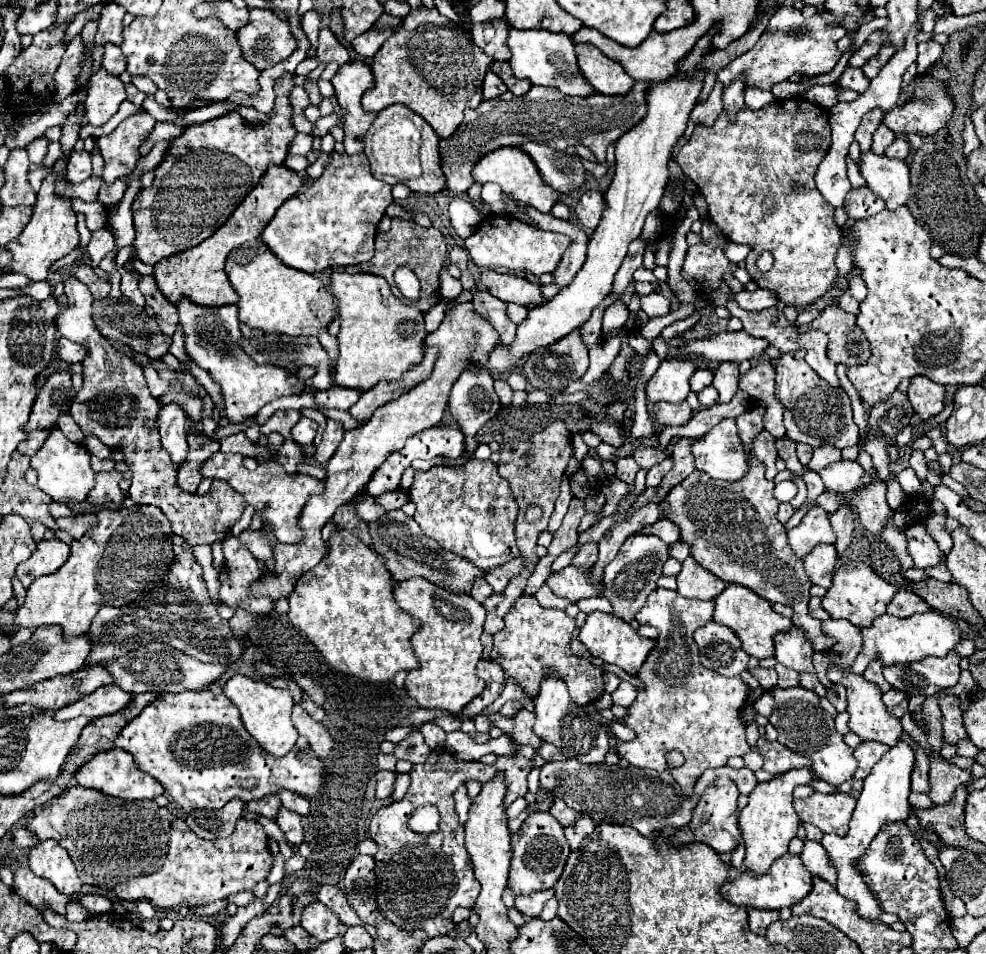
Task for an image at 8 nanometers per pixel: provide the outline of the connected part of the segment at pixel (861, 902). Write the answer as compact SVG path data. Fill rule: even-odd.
M898 741L870 771L870 775L864 779L864 789L858 797L858 805L854 809L852 821L850 821L850 831L844 837L838 835L824 835L822 837L822 845L828 851L828 857L832 861L832 865L838 871L838 881L836 881L836 889L840 895L844 895L846 899L852 899L856 903L856 911L862 919L872 921L872 923L882 923L880 915L884 913L878 899L872 895L872 891L868 889L862 871L858 869L856 861L860 855L864 855L864 851L868 849L870 841L876 837L876 833L880 831L880 827L886 821L906 821L908 819L908 811L910 811L910 803L908 803L908 795L910 795L910 773L912 773L912 765L914 765L914 751Z

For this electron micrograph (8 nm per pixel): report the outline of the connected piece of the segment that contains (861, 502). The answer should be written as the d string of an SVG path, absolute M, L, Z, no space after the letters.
M882 481L872 483L868 487L864 487L862 491L854 493L850 499L846 499L842 503L844 507L856 509L858 521L864 525L864 529L868 529L870 533L880 531L884 519L888 515L892 515L892 509L886 503L886 485Z

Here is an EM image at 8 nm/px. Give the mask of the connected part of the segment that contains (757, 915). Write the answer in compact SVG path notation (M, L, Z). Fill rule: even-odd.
M748 909L748 927L754 935L764 937L766 927L778 921L778 911L764 911L764 909Z

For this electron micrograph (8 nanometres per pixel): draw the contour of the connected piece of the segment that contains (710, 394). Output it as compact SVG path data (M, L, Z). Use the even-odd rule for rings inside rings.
M712 385L704 387L704 389L698 393L698 401L702 403L702 407L712 407L712 405L718 403L718 391L716 391Z

